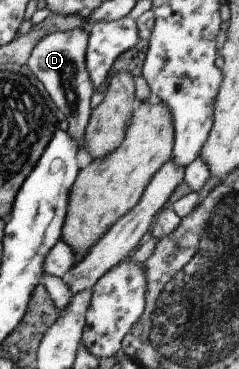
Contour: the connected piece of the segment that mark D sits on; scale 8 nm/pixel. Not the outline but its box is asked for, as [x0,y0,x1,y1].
[26,26,95,147]

